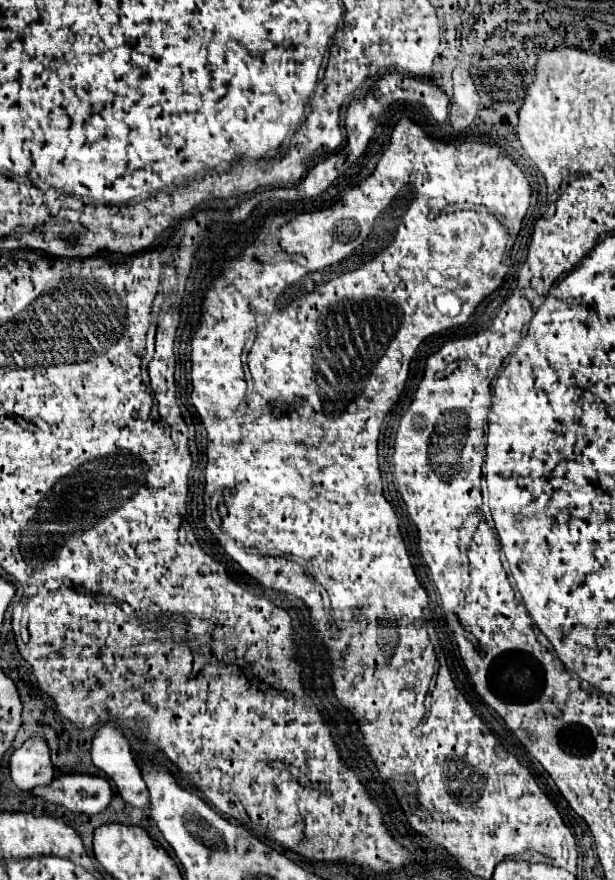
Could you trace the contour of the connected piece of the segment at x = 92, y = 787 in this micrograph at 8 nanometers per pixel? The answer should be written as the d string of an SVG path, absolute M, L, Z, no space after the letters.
M67 773L55 777L49 785L35 787L33 793L45 801L59 803L73 813L97 815L107 809L113 793L103 777L85 773Z

